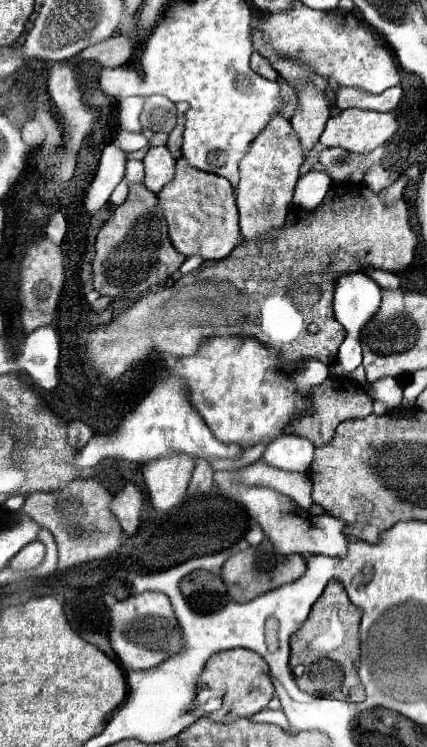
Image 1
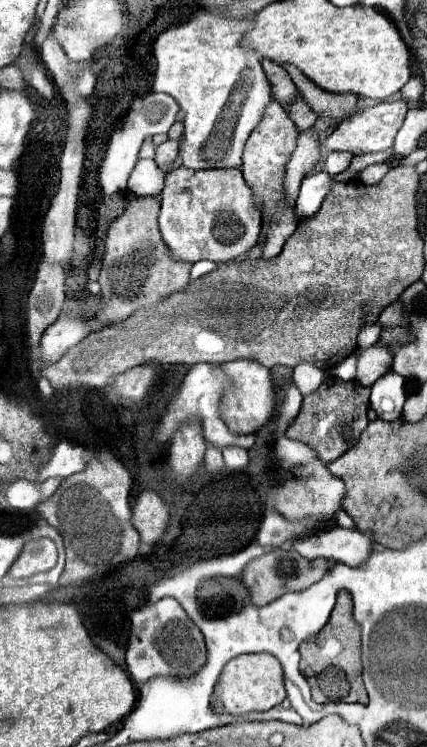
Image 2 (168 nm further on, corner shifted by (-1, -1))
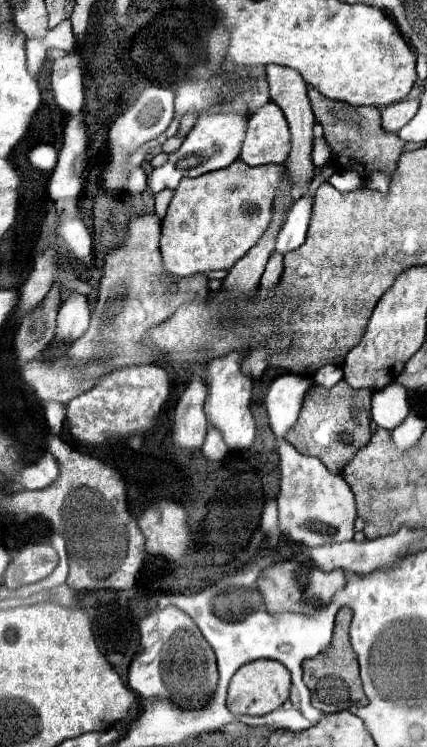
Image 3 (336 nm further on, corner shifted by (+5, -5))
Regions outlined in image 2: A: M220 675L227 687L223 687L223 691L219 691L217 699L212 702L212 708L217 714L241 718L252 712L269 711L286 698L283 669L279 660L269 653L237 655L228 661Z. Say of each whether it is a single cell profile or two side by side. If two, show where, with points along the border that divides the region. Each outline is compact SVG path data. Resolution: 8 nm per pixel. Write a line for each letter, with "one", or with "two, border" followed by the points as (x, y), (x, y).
A: one

